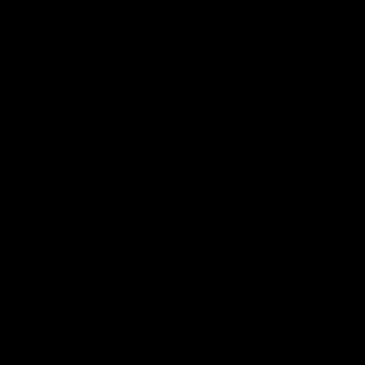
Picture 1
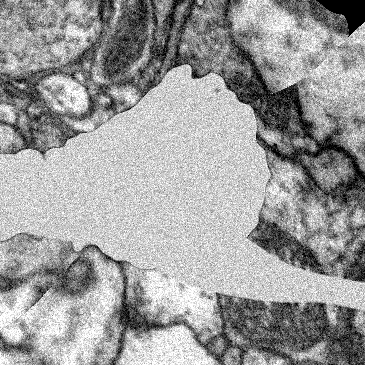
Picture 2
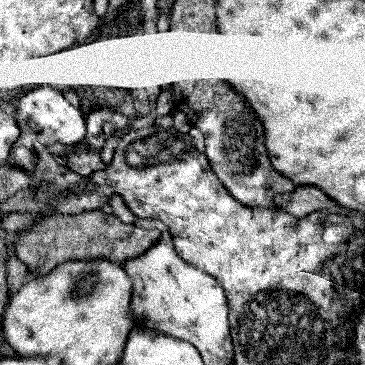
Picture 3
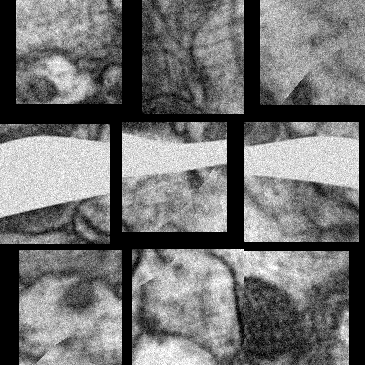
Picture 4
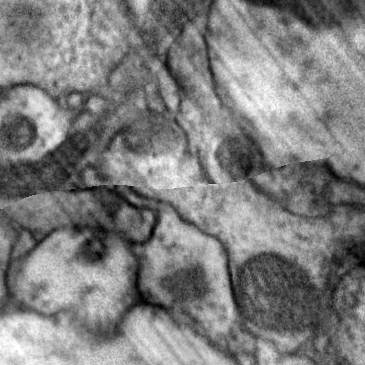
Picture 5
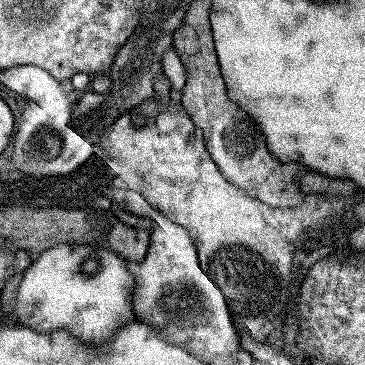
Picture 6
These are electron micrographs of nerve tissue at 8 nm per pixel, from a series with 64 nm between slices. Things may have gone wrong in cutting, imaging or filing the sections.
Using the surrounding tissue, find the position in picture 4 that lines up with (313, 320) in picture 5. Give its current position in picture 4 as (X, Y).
(293, 341)

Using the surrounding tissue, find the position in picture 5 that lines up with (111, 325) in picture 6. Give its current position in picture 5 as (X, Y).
(116, 306)

